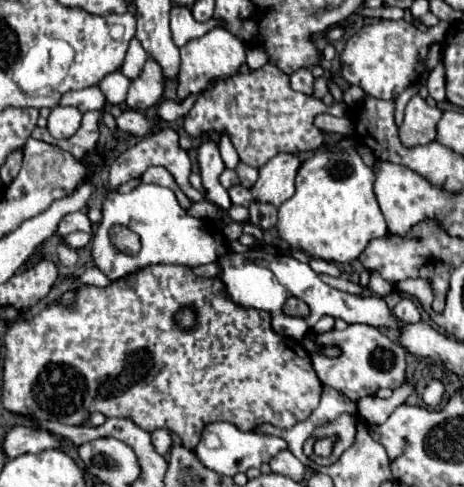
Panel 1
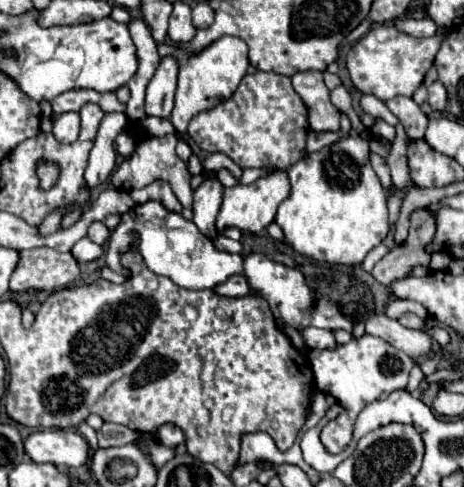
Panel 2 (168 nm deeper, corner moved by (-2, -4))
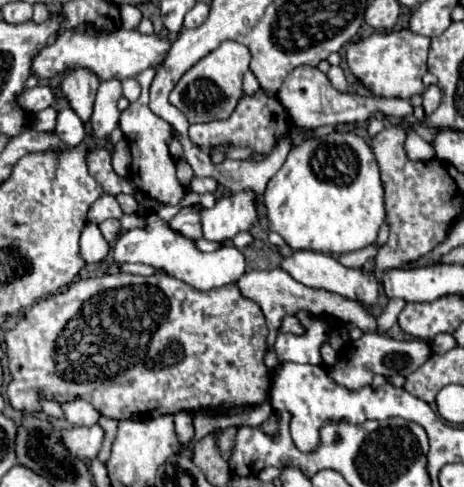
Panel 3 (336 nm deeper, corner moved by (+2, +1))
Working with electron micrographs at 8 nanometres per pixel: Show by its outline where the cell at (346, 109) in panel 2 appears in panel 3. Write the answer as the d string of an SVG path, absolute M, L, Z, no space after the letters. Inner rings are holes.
M332 66L332 68L328 70L328 80L330 80L330 84L332 84L336 90L346 92L348 84L346 84L346 78L344 78L344 72L342 72L340 66Z

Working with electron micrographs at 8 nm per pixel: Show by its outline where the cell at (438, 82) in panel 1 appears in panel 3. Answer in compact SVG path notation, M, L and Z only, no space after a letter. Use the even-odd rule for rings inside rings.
M432 84L432 86L428 86L428 88L424 90L422 98L424 98L424 104L422 104L422 106L424 106L426 114L432 114L432 112L438 108L440 100L442 100L442 92L440 92L440 88L438 88L436 84Z

